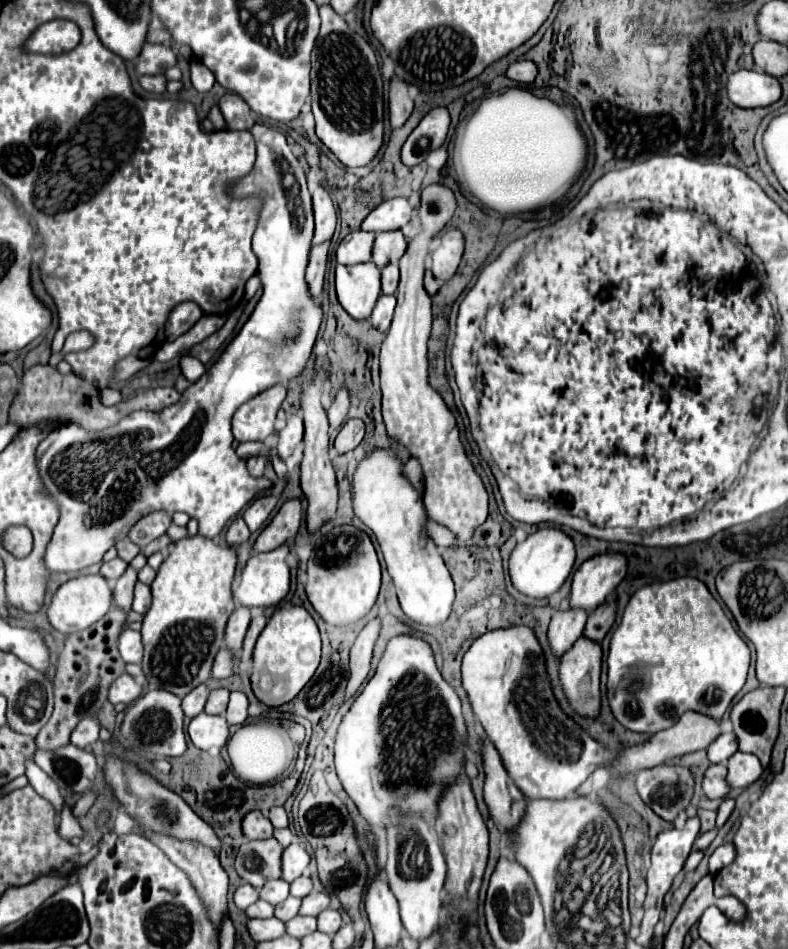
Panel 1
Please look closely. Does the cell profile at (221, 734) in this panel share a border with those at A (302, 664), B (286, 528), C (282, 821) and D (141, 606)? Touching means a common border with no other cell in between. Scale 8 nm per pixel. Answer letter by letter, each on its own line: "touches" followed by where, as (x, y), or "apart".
A: apart
B: apart
C: apart
D: apart

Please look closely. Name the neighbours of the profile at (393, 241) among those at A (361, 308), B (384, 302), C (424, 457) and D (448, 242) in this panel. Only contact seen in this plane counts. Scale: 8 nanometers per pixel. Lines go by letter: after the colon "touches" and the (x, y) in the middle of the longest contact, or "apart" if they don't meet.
A: touches (375, 264)
B: apart
C: touches (404, 252)
D: apart

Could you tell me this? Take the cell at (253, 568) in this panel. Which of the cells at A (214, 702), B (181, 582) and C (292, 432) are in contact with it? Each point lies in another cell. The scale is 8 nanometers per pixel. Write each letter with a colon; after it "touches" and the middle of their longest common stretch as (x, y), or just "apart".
A: apart
B: touches (233, 598)
C: apart

